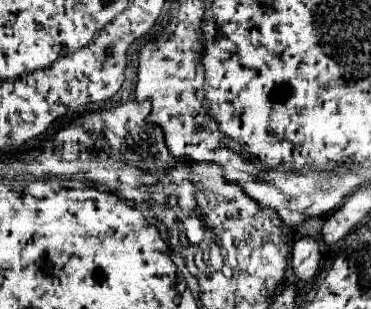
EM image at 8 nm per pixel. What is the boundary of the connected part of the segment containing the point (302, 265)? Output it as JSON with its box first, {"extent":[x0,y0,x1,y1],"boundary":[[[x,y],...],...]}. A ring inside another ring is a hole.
{"extent":[290,238,320,282],"boundary":[[[302,238],[294,244],[290,268],[300,282],[310,282],[314,278],[318,262],[320,262],[320,252],[318,252],[318,242],[314,238]]]}

